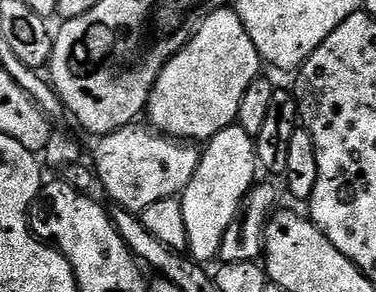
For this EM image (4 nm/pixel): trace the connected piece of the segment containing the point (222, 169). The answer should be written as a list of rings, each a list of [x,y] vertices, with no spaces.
[[[232,124],[207,141],[200,153],[198,170],[179,197],[186,221],[187,255],[193,260],[209,262],[217,259],[223,235],[241,214],[245,197],[257,183],[256,172],[256,141],[239,124]]]

